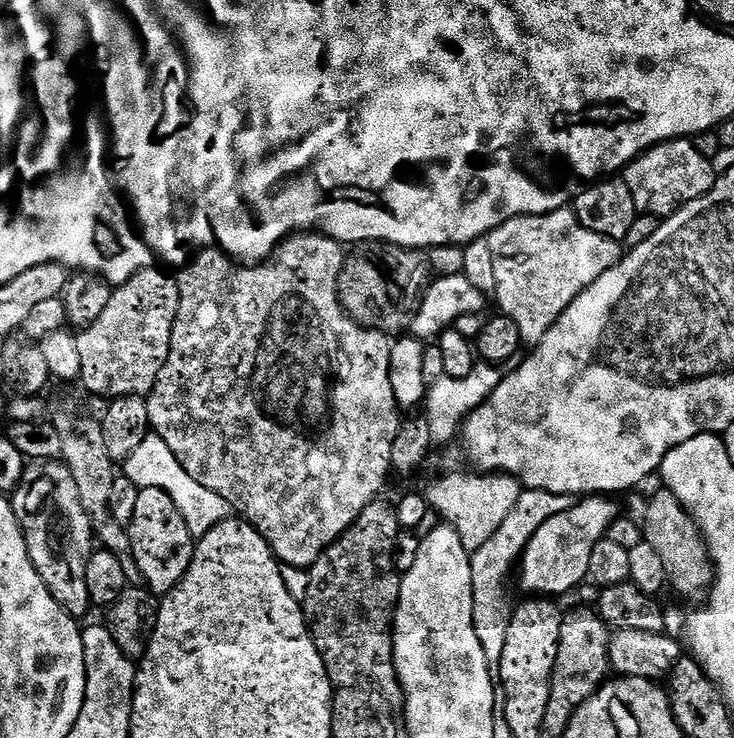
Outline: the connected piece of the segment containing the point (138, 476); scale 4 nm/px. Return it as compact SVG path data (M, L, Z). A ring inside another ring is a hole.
M151 430L138 434L138 438L134 438L134 446L130 446L130 450L126 450L118 457L118 476L138 490L153 488L162 490L162 494L170 494L170 502L174 502L182 518L182 526L189 541L192 542L203 540L213 528L237 515L235 506L226 498L222 498L222 494L218 494L212 488L198 486L198 482L188 477L182 466L178 466L174 454L170 454L166 442L162 442L162 438L158 438L158 434L154 434Z

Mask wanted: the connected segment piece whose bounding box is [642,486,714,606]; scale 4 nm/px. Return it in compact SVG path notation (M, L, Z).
M660 486L657 489L656 493L647 497L648 505L642 525L642 538L658 557L663 583L678 590L678 594L682 594L682 602L692 606L697 603L696 592L703 593L714 579L708 547L687 506L668 488Z

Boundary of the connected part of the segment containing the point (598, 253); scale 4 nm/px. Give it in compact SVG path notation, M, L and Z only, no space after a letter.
M545 210L523 216L508 216L488 229L490 246L490 296L495 307L511 318L521 341L533 340L602 270L614 263L613 245L579 232L560 210Z

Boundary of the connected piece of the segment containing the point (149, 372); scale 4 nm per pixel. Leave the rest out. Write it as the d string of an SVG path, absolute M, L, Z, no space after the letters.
M163 267L136 268L119 277L111 285L106 302L102 302L102 310L89 320L77 323L77 328L67 329L72 372L82 387L96 398L107 398L119 392L143 393L162 358L164 331L171 310L172 277Z

